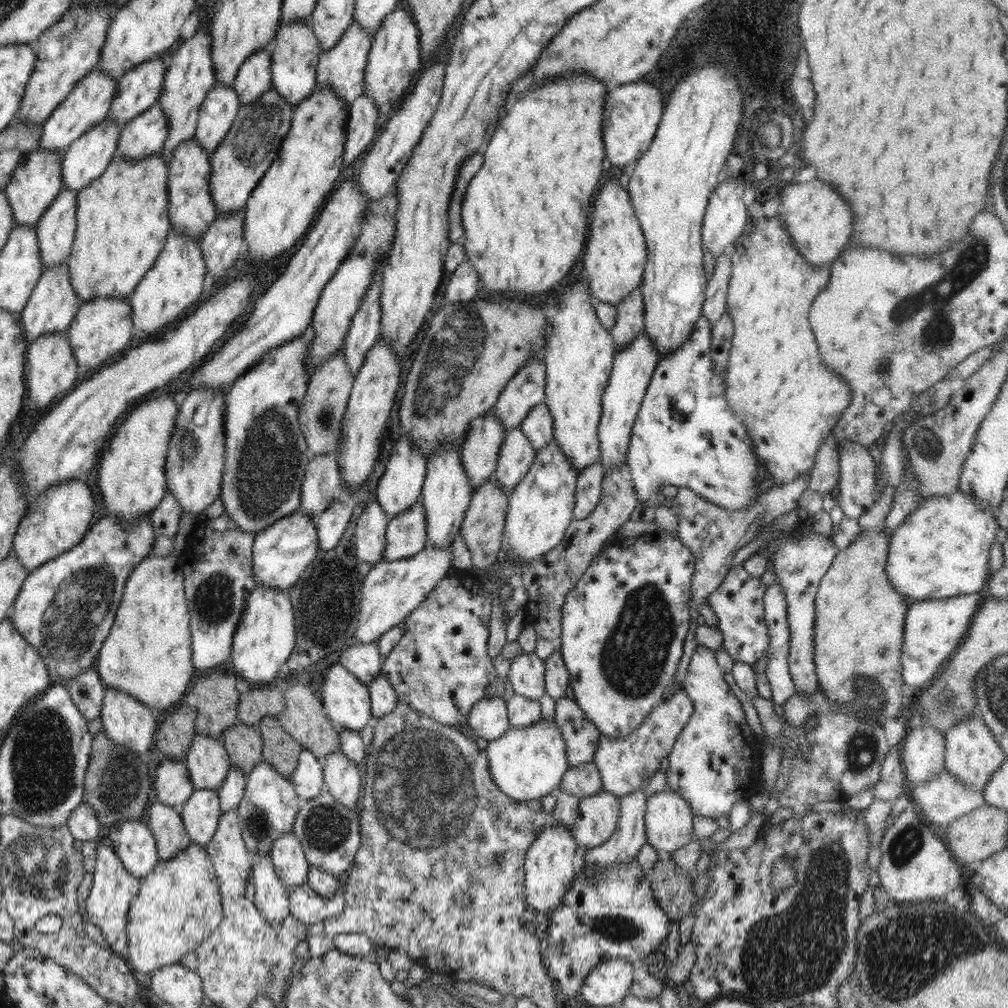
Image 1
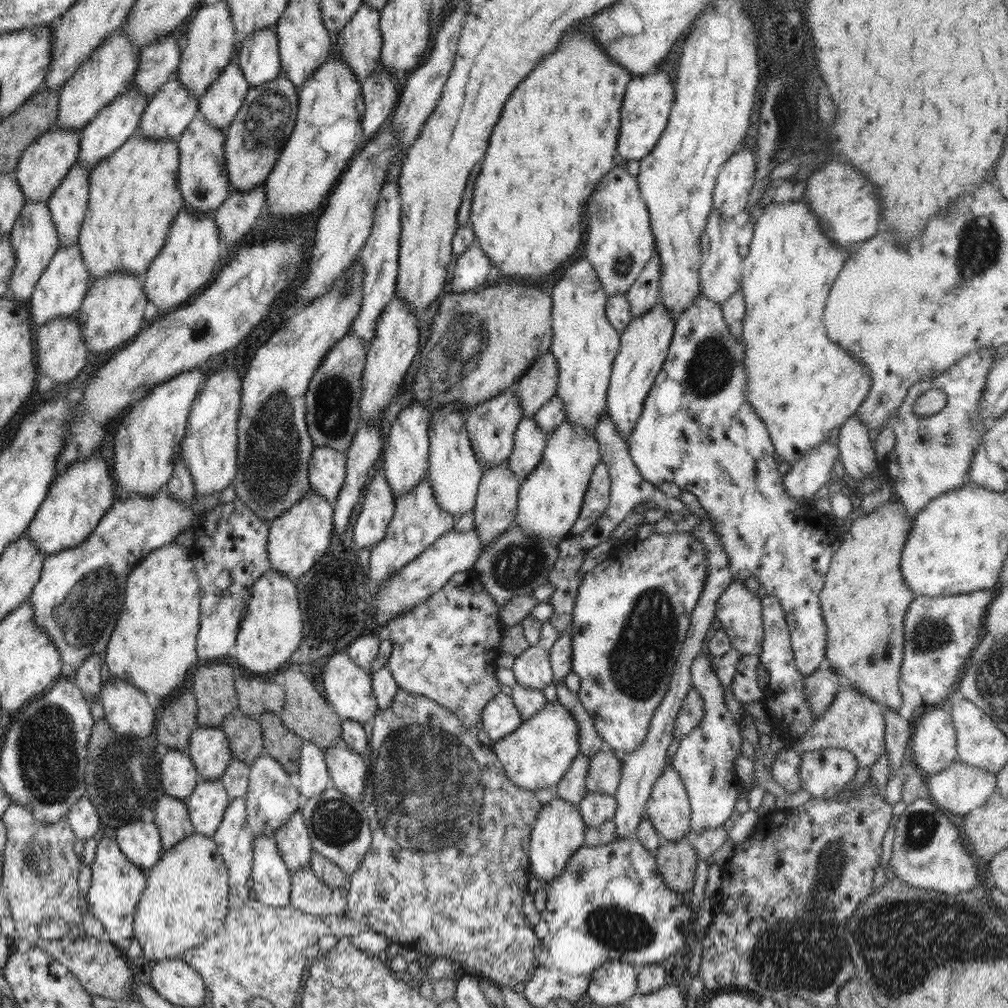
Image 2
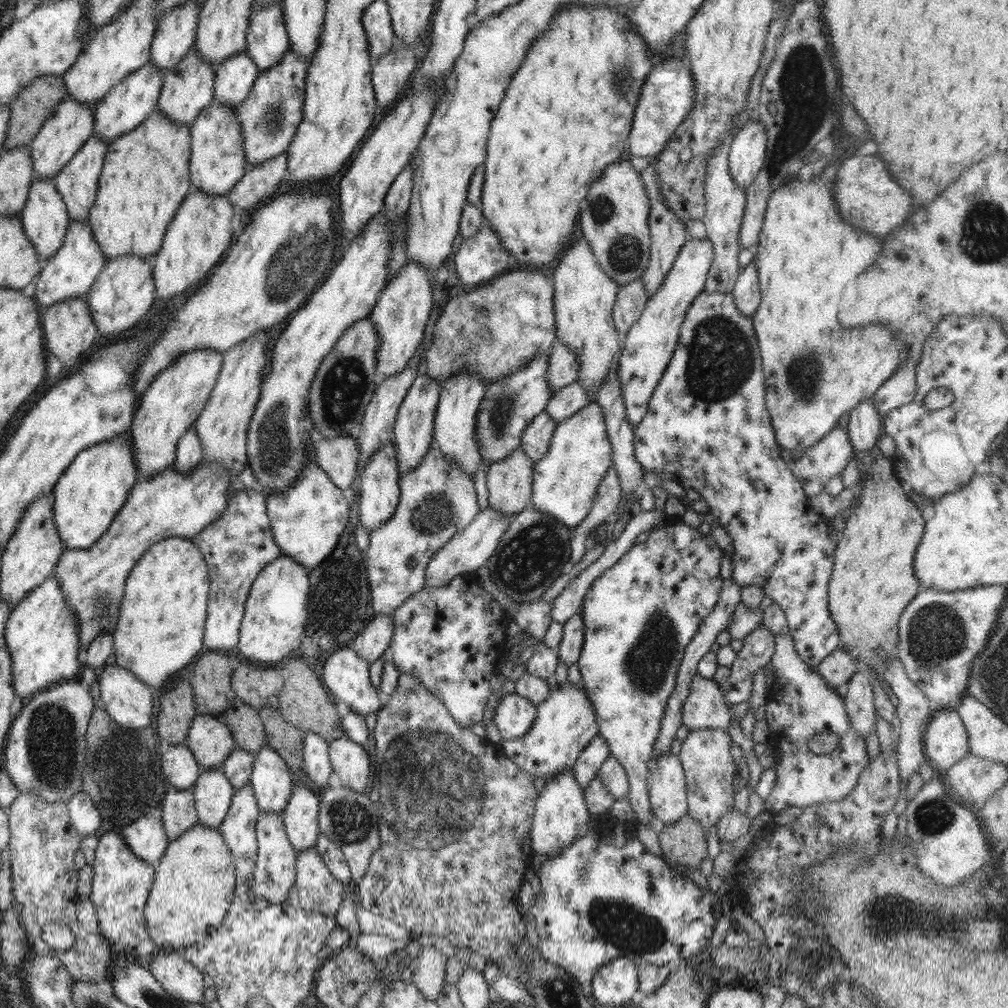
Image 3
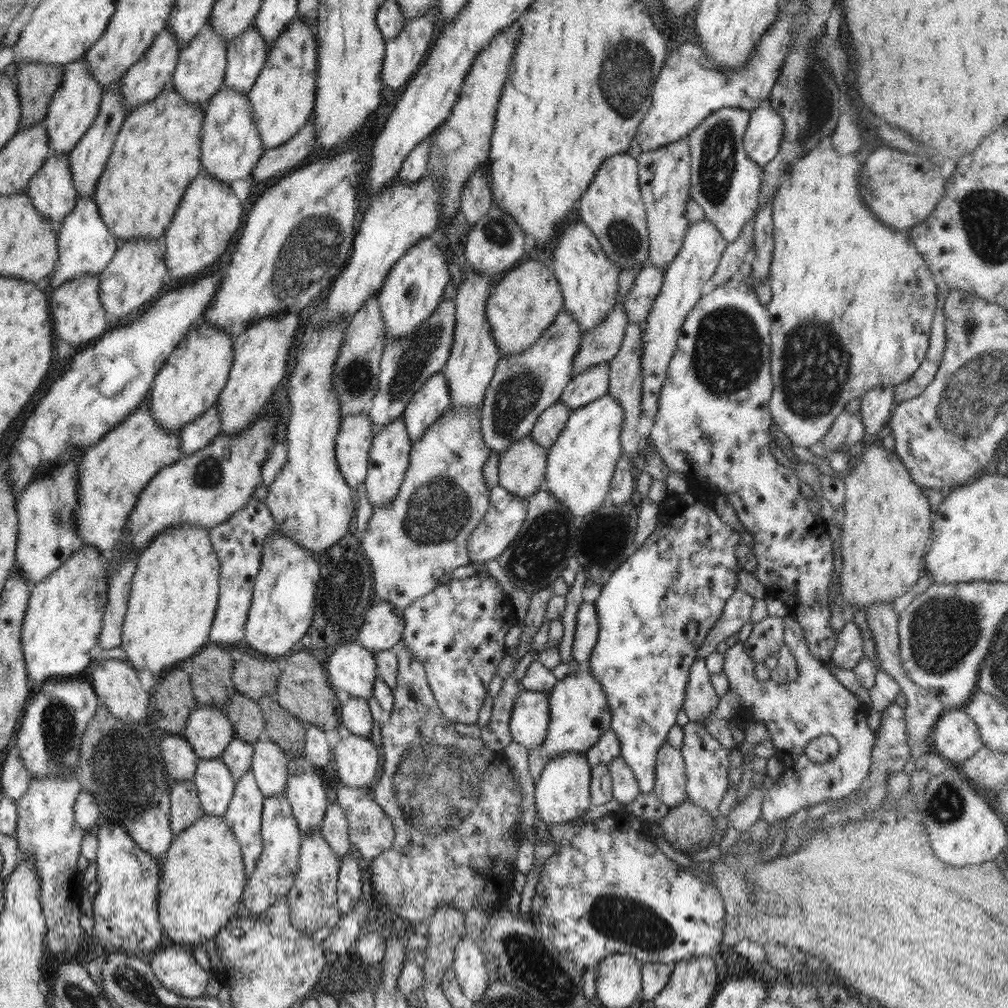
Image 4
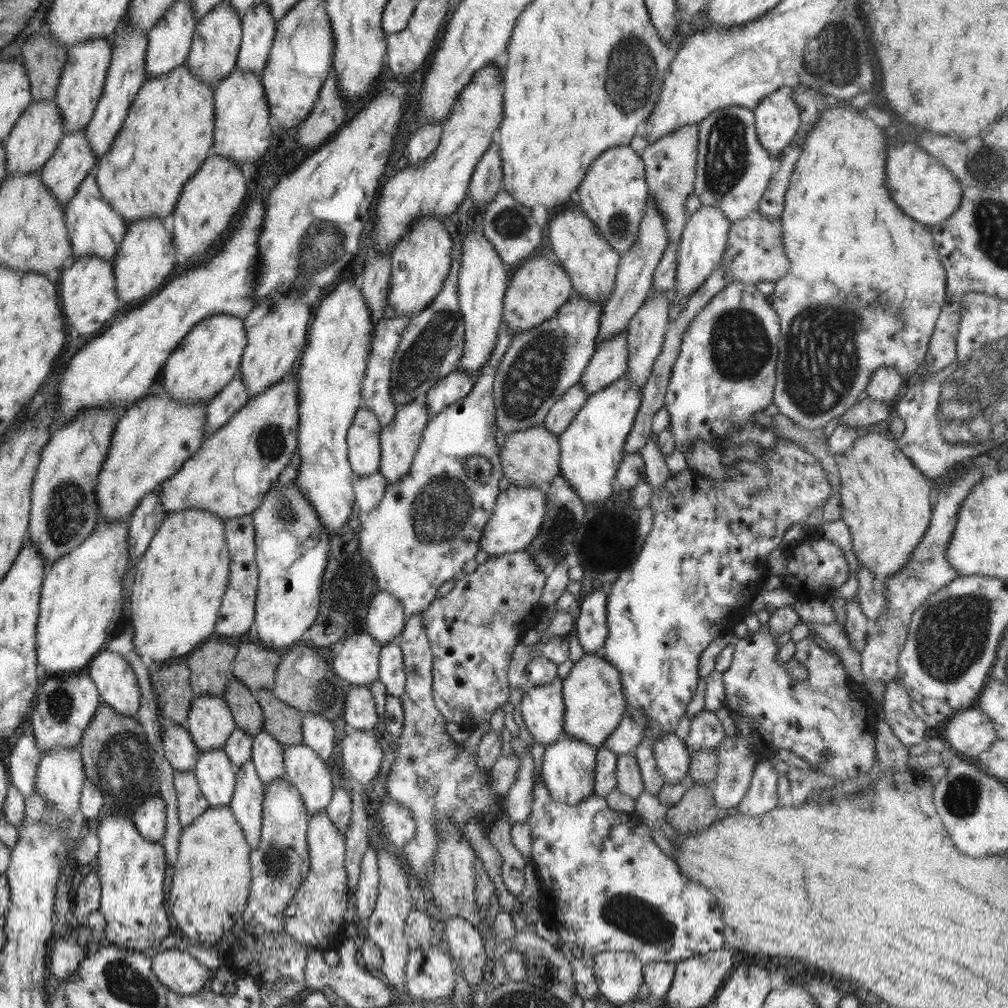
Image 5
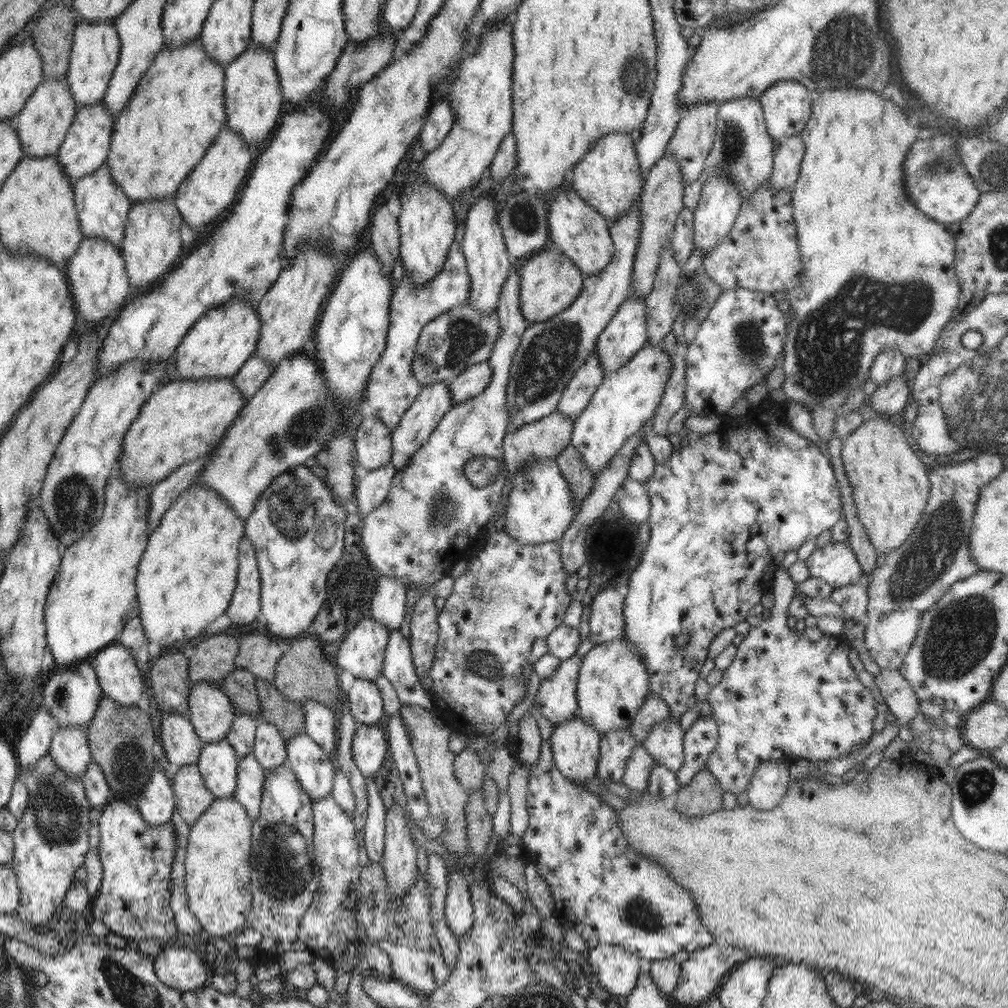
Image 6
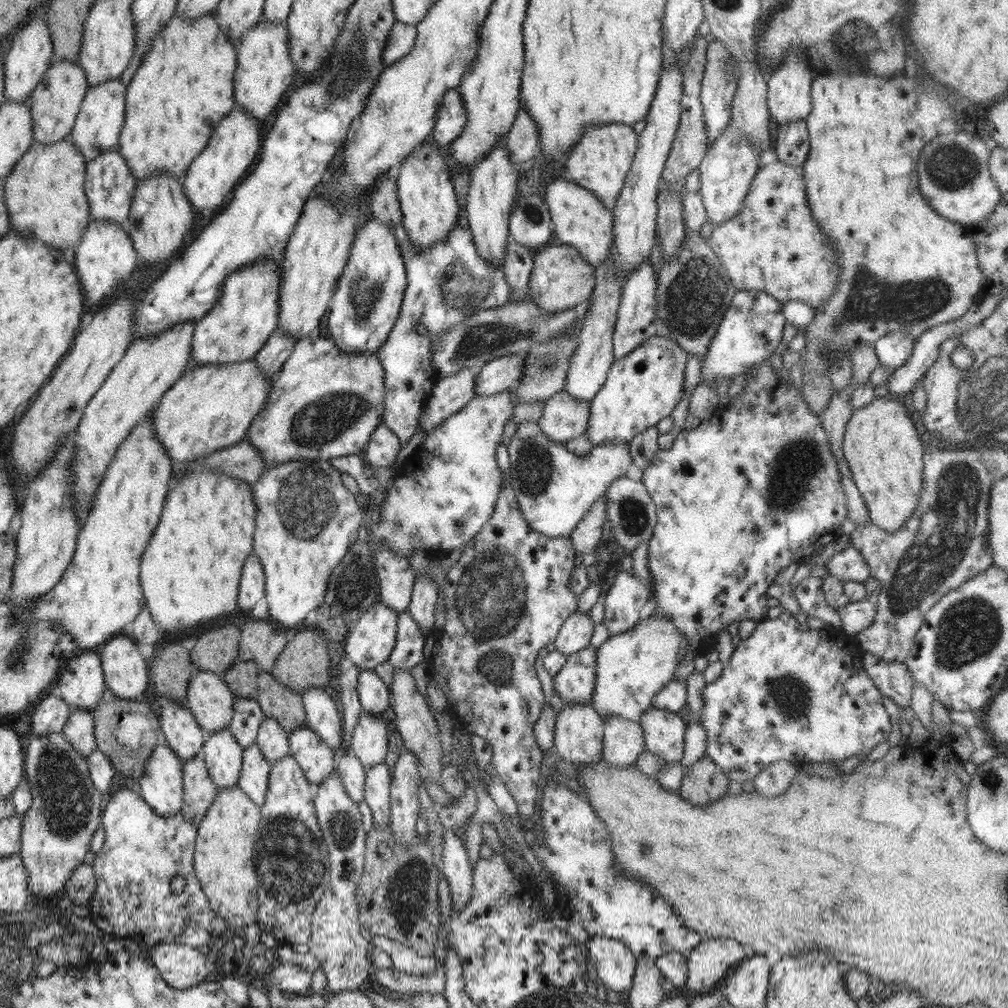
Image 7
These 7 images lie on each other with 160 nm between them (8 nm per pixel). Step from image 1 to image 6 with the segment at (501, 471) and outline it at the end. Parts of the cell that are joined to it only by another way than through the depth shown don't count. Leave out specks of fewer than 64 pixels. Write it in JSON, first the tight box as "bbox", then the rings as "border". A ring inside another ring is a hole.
{"bbox":[557,346,606,419],"border":[[[595,346],[591,355],[578,368],[567,387],[562,391],[557,411],[568,419],[578,418],[578,415],[588,406],[595,390],[600,386],[605,376],[606,373],[601,367],[599,352]]]}

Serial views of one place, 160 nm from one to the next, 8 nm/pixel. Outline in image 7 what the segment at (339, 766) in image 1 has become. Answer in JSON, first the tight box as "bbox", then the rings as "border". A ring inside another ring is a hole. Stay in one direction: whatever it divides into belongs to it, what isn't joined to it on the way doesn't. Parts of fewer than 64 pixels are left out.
{"bbox":[350,710,388,769],"border":[[[362,710],[352,731],[350,752],[354,753],[366,769],[385,760],[388,752],[388,728],[380,715]]]}

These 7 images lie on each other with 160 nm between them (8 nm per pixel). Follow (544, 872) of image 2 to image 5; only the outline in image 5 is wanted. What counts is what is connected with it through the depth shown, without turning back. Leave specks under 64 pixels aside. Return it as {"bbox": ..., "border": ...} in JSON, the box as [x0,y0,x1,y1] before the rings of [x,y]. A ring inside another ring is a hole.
{"bbox":[541,734,597,806],"border":[[[562,734],[556,742],[545,747],[541,778],[544,778],[546,789],[550,791],[550,795],[556,801],[563,802],[568,806],[576,806],[594,794],[597,749],[597,747],[590,746],[567,734]]]}

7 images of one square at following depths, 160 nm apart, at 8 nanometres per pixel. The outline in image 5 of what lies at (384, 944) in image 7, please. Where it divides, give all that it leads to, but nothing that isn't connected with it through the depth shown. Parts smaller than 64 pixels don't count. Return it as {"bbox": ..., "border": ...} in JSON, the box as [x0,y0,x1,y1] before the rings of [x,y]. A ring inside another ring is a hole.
{"bbox":[405,946,456,1003],"border":[[[427,946],[409,948],[408,955],[405,968],[406,993],[427,1003],[453,996],[456,967],[448,953]]]}

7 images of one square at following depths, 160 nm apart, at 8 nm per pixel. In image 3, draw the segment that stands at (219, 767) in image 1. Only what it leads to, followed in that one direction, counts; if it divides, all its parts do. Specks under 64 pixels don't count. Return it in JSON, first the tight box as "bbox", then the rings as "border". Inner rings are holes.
{"bbox":[186,712,236,770],"border":[[[211,712],[196,714],[186,745],[202,770],[219,769],[236,746],[228,726]]]}

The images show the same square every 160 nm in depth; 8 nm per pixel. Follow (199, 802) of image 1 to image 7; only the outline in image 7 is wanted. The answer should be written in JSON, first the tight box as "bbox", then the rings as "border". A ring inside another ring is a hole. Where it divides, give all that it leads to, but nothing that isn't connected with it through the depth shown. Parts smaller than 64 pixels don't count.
{"bbox":[201,729,243,792],"border":[[[228,729],[207,735],[201,755],[218,792],[239,783],[243,750]]]}

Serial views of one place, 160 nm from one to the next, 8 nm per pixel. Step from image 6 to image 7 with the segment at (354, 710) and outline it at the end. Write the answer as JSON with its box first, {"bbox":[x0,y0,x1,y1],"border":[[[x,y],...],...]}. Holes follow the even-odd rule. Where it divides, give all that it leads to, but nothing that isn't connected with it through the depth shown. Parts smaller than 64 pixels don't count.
{"bbox":[357,669,392,715],"border":[[[362,669],[358,676],[357,692],[362,709],[372,715],[383,714],[392,704],[391,691],[374,669]]]}

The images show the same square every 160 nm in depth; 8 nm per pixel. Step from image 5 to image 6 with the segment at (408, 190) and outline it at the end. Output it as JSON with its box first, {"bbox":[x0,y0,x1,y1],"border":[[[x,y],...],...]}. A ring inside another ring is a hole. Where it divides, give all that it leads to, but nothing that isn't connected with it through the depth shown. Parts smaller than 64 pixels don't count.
{"bbox":[418,17,515,201],"border":[[[511,17],[511,21],[505,20],[505,22],[501,22],[501,20],[497,20],[497,24],[492,28],[489,28],[483,36],[481,36],[481,41],[479,47],[474,51],[474,53],[462,58],[459,62],[458,70],[458,78],[454,80],[452,84],[452,93],[450,94],[449,103],[454,113],[454,122],[452,123],[450,132],[446,135],[446,138],[434,149],[431,150],[427,156],[420,162],[418,166],[418,175],[420,175],[420,179],[426,183],[426,185],[434,186],[434,189],[440,191],[442,195],[449,201],[452,198],[456,198],[457,196],[462,195],[466,189],[472,189],[482,178],[482,174],[484,171],[491,166],[493,162],[494,155],[502,142],[502,139],[511,134],[512,130],[512,121],[513,121],[513,110],[512,110],[512,73],[513,73],[513,62],[515,57],[514,47],[513,47],[513,36],[511,33],[511,22],[513,21],[513,17]]]}

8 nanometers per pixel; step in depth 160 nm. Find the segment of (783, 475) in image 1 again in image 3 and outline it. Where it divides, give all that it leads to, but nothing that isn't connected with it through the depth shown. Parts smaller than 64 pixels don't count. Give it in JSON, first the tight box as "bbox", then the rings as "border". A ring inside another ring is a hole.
{"bbox":[751,177,907,450],"border":[[[811,177],[809,180],[796,178],[793,182],[784,184],[783,188],[776,190],[768,200],[768,206],[764,213],[762,230],[759,241],[754,246],[755,265],[759,276],[759,292],[762,293],[760,306],[751,316],[753,320],[754,332],[757,338],[759,349],[761,350],[761,359],[765,380],[765,405],[770,415],[772,426],[776,435],[776,441],[781,448],[786,450],[807,449],[826,437],[834,427],[838,425],[840,416],[856,408],[861,402],[873,398],[873,394],[882,386],[882,383],[900,366],[907,357],[907,348],[903,342],[898,342],[894,336],[888,336],[887,326],[858,326],[854,330],[842,330],[838,324],[838,312],[840,312],[840,298],[842,290],[848,280],[854,280],[859,274],[865,273],[866,267],[869,267],[881,252],[882,238],[876,238],[874,235],[868,235],[864,231],[858,231],[854,227],[846,224],[838,212],[838,203],[834,199],[834,180],[826,180],[818,184],[818,177]]]}

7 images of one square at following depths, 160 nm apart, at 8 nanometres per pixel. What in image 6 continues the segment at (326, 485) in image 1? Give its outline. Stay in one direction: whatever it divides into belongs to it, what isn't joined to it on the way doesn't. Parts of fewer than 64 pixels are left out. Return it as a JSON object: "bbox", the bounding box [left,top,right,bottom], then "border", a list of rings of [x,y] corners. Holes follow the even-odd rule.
{"bbox":[353,412,393,470],"border":[[[366,412],[357,426],[353,440],[356,444],[356,460],[366,470],[376,470],[391,462],[393,453],[391,429],[378,417]]]}

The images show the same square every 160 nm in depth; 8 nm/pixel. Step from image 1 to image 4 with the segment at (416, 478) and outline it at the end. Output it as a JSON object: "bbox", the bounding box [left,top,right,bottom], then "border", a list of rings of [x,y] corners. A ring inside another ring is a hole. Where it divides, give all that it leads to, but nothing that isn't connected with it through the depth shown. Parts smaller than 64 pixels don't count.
{"bbox":[401,372,451,442],"border":[[[440,372],[422,385],[412,396],[401,419],[412,442],[418,441],[429,426],[432,426],[450,406],[451,398],[445,375]]]}

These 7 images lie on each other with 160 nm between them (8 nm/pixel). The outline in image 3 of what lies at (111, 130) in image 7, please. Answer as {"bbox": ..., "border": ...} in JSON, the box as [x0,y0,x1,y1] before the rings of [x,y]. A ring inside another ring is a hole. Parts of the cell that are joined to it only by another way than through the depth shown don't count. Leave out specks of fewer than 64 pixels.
{"bbox":[20,179,71,260],"border":[[[40,179],[32,182],[26,205],[21,210],[20,217],[24,233],[36,249],[39,260],[50,260],[62,246],[71,223],[66,204],[62,201],[60,193],[56,191],[56,184],[52,179]]]}

